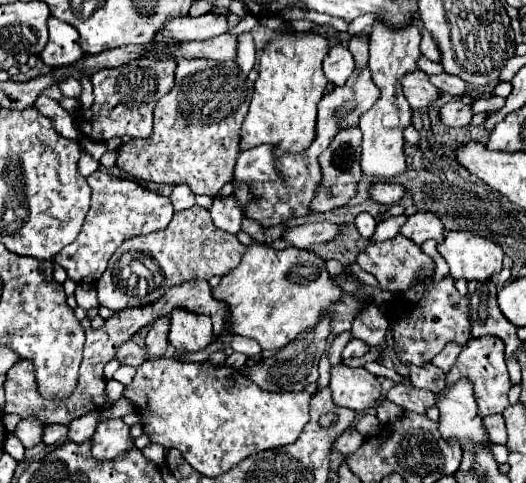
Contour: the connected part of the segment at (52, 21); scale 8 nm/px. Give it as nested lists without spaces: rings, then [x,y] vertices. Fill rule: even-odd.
[[[49,18],[49,42],[39,54],[39,58],[49,66],[63,66],[63,64],[75,64],[77,60],[85,58],[85,52],[79,48],[79,32],[57,18]]]

